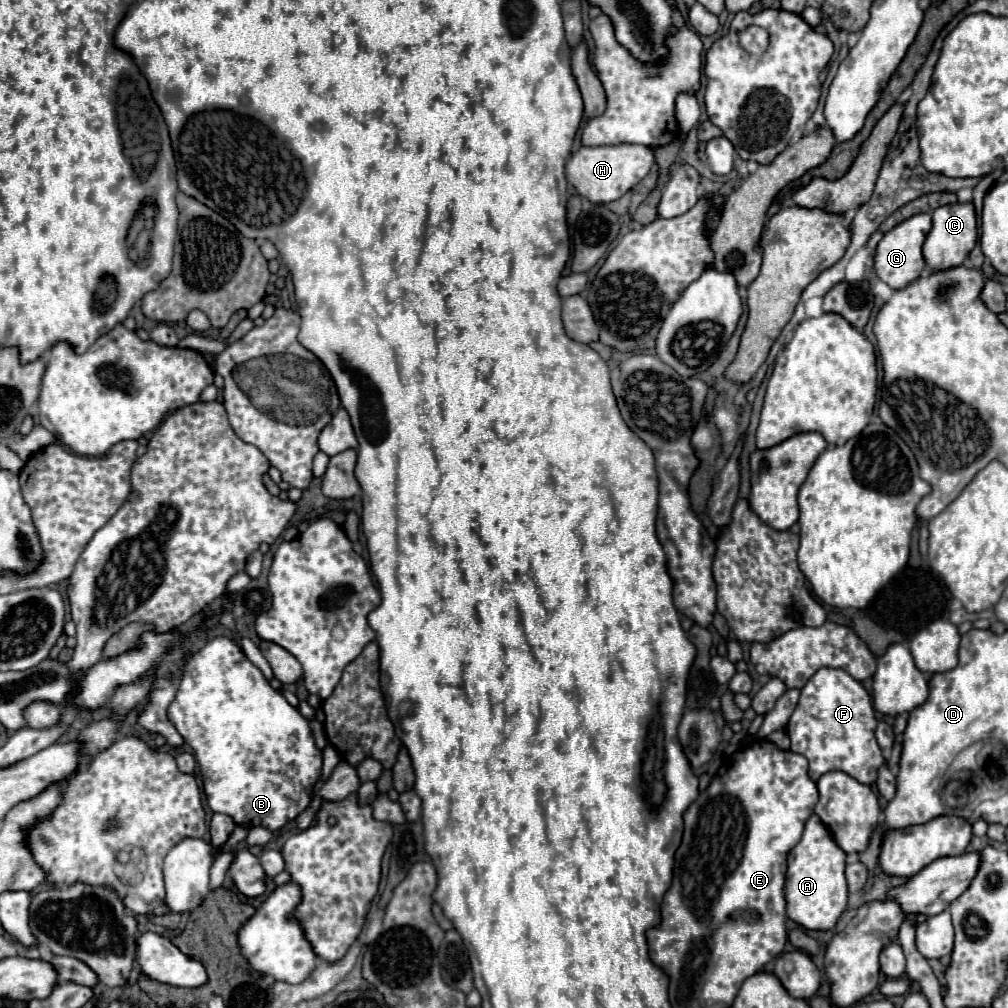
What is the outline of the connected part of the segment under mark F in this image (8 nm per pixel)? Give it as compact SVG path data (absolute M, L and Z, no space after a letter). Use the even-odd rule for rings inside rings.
M824 667L804 685L786 731L792 739L790 751L802 753L810 761L810 775L814 781L834 769L842 769L866 785L876 781L884 757L874 735L878 721L871 700L871 694L844 669Z

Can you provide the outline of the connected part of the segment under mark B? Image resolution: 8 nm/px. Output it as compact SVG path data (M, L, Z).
M216 637L216 639L208 641L200 651L196 651L190 657L190 661L186 661L186 665L182 667L182 679L180 679L180 687L178 687L176 699L168 705L168 719L178 729L178 733L184 737L184 741L194 749L196 761L198 761L198 765L202 769L202 777L204 777L204 793L206 793L206 799L208 799L208 805L210 805L212 811L230 815L242 827L262 825L262 827L268 827L270 831L278 831L288 821L294 821L308 807L308 803L312 799L314 785L316 785L316 781L322 775L322 751L314 745L314 737L312 737L312 731L308 727L308 721L284 699L282 693L272 689L270 681L262 675L262 671L254 663L248 661L248 657L244 655L242 647L238 643L234 643L232 639Z

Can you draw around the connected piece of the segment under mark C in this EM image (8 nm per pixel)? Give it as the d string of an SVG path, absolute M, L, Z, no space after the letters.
M972 201L942 205L934 209L932 229L924 241L924 259L928 263L928 269L950 269L954 265L962 265L962 261L974 249L976 239L978 239L978 229L976 229L976 213Z

